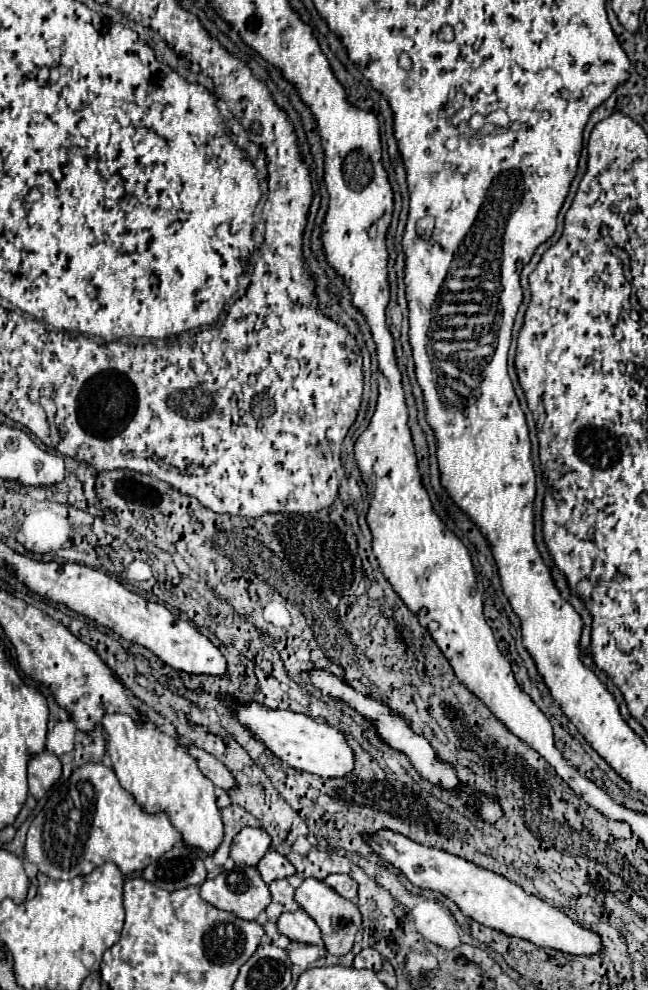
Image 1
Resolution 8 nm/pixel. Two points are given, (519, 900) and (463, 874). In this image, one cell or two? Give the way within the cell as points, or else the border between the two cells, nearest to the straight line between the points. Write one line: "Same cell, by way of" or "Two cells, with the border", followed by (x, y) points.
Same cell, by way of (492, 894)

